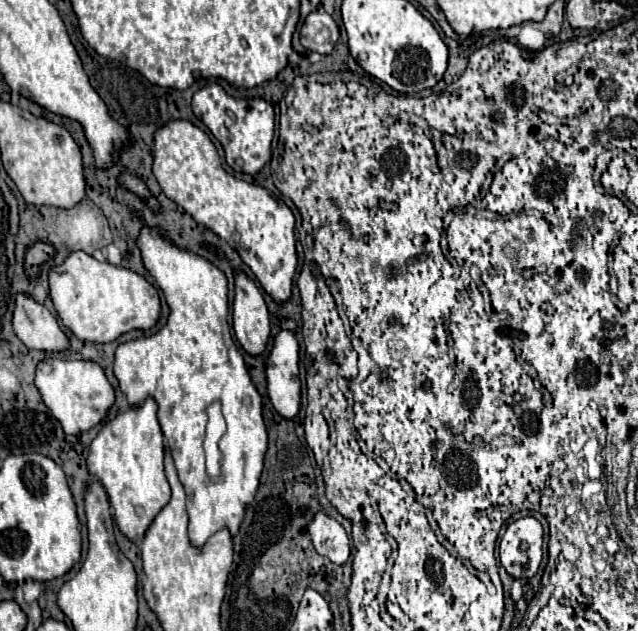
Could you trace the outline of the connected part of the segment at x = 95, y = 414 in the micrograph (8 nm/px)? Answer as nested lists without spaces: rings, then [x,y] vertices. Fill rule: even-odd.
[[[44,359],[36,369],[36,387],[50,409],[52,417],[60,421],[66,435],[78,435],[96,427],[114,405],[114,389],[108,383],[102,367],[92,361],[62,361]]]

